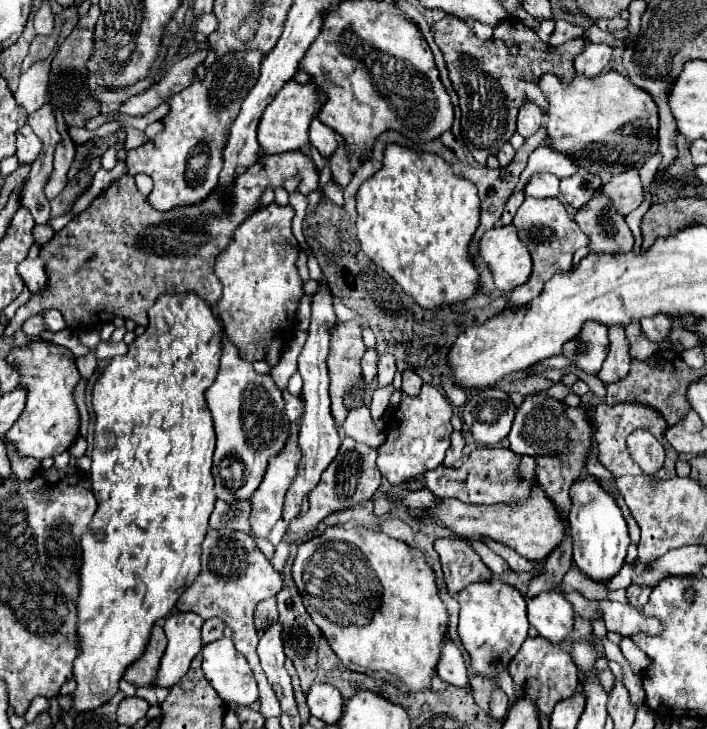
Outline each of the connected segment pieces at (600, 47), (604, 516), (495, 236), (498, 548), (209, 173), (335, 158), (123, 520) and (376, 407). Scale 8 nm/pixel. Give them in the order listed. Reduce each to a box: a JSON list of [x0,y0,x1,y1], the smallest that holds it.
[[574,43,612,77],[568,475,630,583],[480,225,530,293],[480,537,542,571],[126,51,262,211],[328,143,352,189],[72,293,222,713],[370,387,394,421]]

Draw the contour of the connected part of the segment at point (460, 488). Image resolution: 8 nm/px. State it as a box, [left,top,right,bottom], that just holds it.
[426,447,536,505]

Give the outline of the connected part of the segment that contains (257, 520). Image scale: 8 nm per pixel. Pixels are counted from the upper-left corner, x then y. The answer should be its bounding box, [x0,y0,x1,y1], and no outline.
[250,423,300,539]

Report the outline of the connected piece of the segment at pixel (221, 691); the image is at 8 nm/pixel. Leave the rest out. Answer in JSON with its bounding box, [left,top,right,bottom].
[204,639,258,707]

